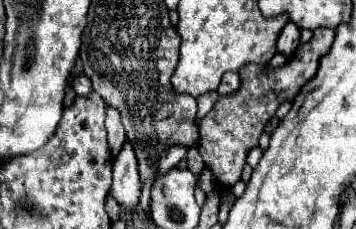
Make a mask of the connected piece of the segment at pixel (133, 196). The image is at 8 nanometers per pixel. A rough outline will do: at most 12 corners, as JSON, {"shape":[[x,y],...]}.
{"shape":[[133,146],[113,162],[111,196],[125,208],[139,202],[141,184]]}

